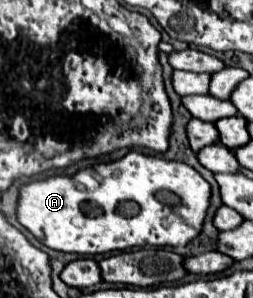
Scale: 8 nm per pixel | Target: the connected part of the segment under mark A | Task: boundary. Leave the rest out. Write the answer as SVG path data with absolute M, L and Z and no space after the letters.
M128 151L118 161L98 163L94 167L80 169L74 175L52 175L48 179L22 185L18 191L16 219L22 227L26 227L38 241L42 241L50 249L80 255L100 255L145 245L185 246L200 233L208 205L210 205L210 185L202 179L202 175L196 169L180 161L144 155L140 151Z

